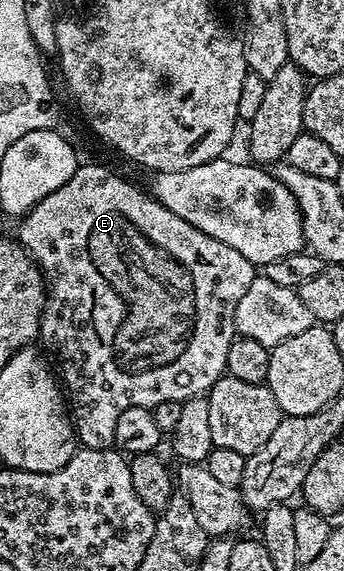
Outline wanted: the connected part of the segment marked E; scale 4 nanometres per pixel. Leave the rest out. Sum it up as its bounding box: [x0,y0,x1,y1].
[16,164,256,450]

